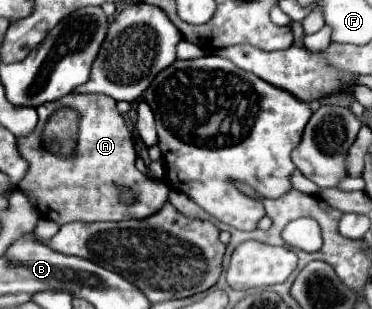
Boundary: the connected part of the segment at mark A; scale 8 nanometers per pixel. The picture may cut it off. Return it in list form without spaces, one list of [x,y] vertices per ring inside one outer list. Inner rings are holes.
[[[103,93],[87,95],[65,95],[59,101],[37,107],[39,123],[37,129],[23,139],[17,139],[21,155],[29,163],[27,175],[19,181],[19,189],[37,201],[37,209],[43,217],[53,221],[123,221],[123,219],[145,219],[157,213],[169,195],[169,185],[159,179],[145,177],[135,167],[135,145],[133,135],[125,125],[123,115],[115,107],[115,99]],[[57,109],[73,109],[79,113],[79,145],[73,155],[55,155],[43,147],[45,123]],[[121,189],[133,189],[137,201],[123,205],[119,201]]]

